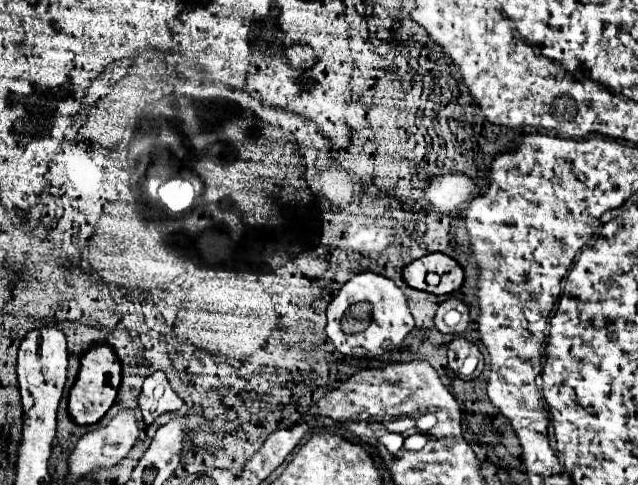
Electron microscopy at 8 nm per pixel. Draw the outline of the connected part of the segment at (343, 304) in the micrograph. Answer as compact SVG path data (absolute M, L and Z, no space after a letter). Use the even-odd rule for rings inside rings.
M361 272L361 274L355 274L347 284L343 284L339 294L333 296L333 300L327 308L325 334L335 344L335 348L345 356L379 358L381 354L395 350L405 340L405 336L413 330L413 326L415 326L415 322L413 322L413 316L407 306L407 296L401 292L401 288L397 288L397 284L393 280L383 278L379 274ZM359 302L371 304L371 326L363 334L345 334L341 330L343 314L347 312L347 308L351 304L359 304Z

